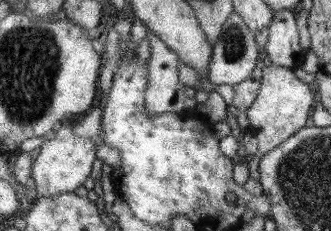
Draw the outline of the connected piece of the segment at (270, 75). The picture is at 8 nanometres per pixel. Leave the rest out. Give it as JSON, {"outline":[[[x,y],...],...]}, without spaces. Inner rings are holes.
{"outline":[[[264,51],[264,67],[262,67],[262,81],[258,90],[258,94],[254,102],[248,107],[246,114],[249,120],[250,132],[258,140],[258,149],[251,161],[247,163],[249,168],[248,177],[254,180],[260,180],[258,166],[261,158],[276,146],[282,145],[293,134],[299,132],[300,129],[306,127],[310,110],[314,106],[314,98],[312,98],[312,90],[310,85],[304,84],[300,78],[296,78],[296,74],[288,67],[274,65],[270,61],[270,57]]]}

